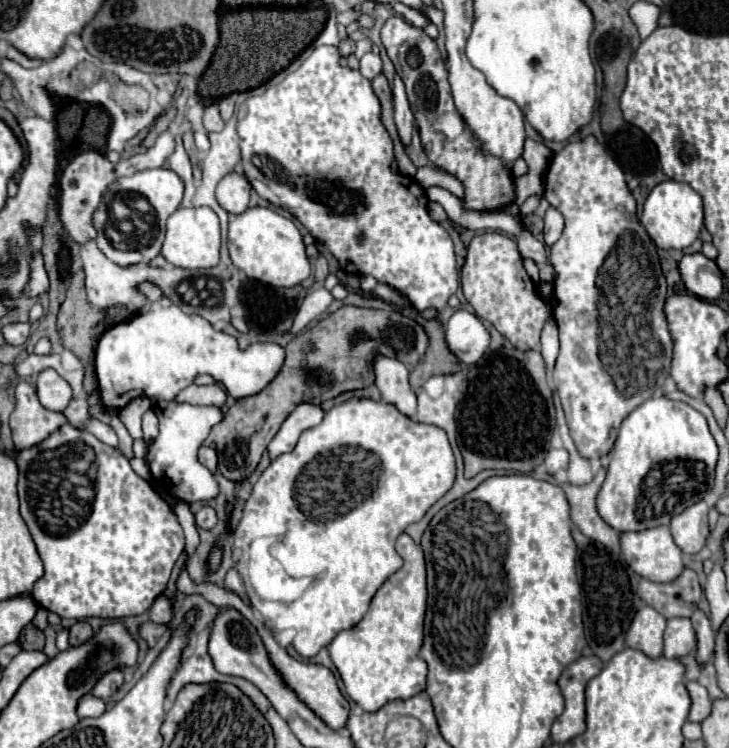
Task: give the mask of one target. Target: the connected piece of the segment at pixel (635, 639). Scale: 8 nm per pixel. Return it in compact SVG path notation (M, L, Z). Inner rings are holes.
M644 605L630 623L630 629L626 633L626 645L656 659L658 655L662 655L664 629L666 619L658 611Z

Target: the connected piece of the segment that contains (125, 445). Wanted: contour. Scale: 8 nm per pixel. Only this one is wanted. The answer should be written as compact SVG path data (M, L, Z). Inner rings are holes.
M112 415L112 423L110 423L110 425L114 427L114 431L116 431L116 435L118 435L118 451L120 451L124 457L132 459L132 457L134 457L134 453L132 453L132 437L130 437L130 433L126 431L124 423L118 419L118 415Z

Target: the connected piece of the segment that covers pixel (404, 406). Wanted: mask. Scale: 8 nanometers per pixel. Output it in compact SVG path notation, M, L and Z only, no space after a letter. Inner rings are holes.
M376 357L374 363L376 387L384 403L394 405L400 413L414 419L416 417L416 393L408 385L408 367L398 359Z

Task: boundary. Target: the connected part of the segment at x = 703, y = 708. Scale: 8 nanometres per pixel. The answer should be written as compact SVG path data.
M688 681L686 687L688 687L688 693L690 693L690 697L692 697L692 707L690 707L688 721L700 723L700 721L704 721L704 719L710 715L712 699L710 699L706 687L702 687L698 681Z

